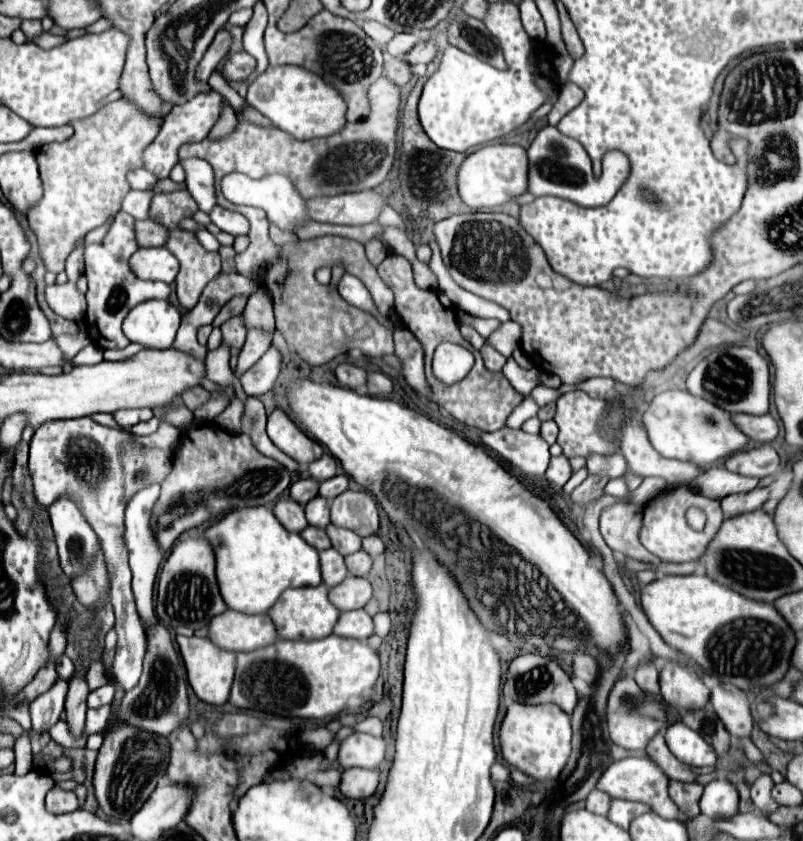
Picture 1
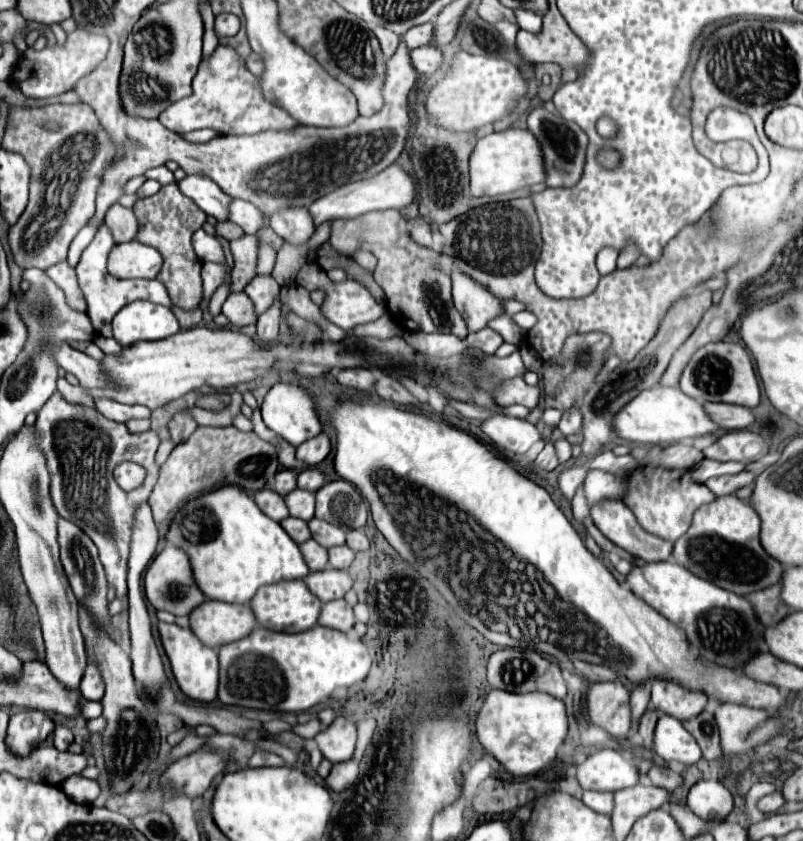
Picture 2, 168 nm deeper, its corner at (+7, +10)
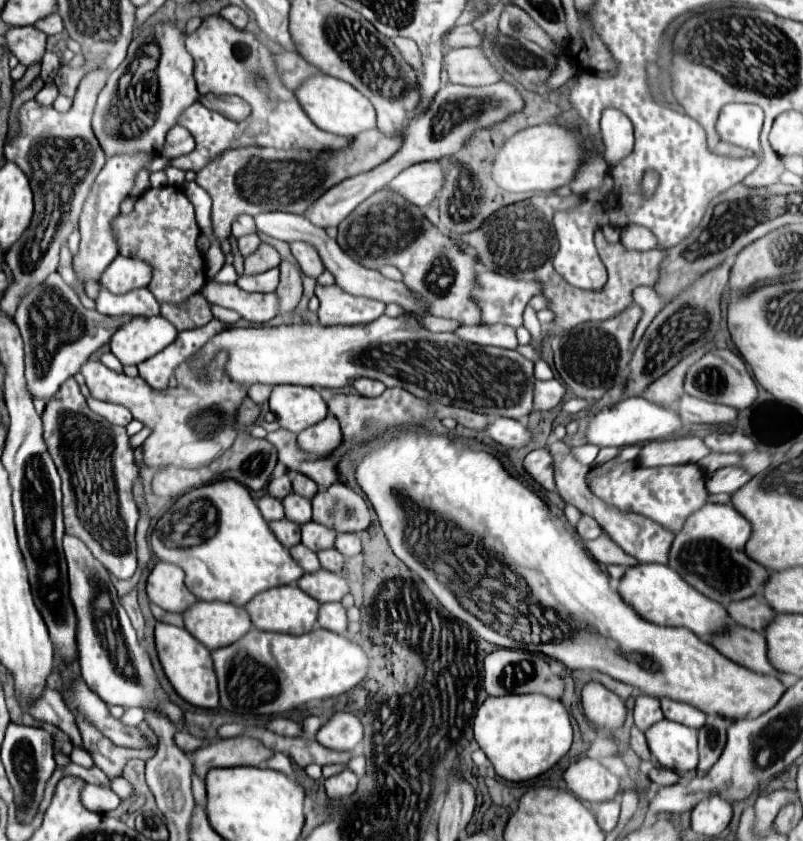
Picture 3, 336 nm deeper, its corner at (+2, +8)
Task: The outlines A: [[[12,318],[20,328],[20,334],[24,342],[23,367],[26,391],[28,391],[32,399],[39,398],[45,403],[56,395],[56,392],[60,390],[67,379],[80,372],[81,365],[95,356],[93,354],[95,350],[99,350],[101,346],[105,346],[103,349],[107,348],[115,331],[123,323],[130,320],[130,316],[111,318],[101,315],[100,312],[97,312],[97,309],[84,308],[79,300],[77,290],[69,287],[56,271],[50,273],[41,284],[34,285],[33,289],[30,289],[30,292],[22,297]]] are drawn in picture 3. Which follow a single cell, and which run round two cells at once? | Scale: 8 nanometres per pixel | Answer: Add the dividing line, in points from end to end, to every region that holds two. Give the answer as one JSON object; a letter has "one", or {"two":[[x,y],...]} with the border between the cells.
{"A":"one"}

